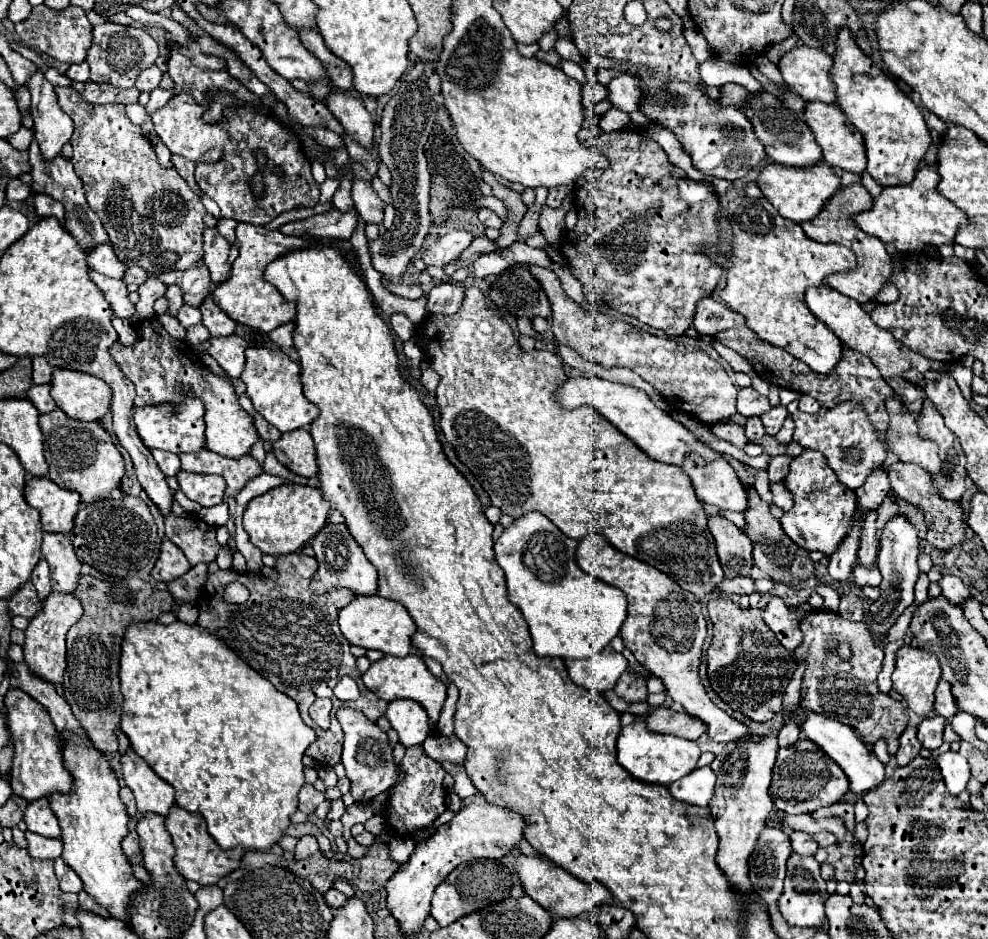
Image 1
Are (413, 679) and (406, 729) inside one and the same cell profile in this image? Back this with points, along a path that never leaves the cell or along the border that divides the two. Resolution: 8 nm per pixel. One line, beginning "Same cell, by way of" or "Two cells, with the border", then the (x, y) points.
Two cells, with the border (389, 702), (396, 701), (399, 699), (412, 699), (413, 701), (417, 701), (417, 703), (420, 703), (429, 714), (431, 733)

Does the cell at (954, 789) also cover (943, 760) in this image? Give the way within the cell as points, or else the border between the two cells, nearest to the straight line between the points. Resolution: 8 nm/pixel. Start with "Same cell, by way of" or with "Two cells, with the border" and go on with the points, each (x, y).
Same cell, by way of (949, 775)

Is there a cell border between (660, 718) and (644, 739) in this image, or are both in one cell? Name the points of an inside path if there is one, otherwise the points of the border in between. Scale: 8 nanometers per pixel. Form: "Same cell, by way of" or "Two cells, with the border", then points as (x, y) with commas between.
Two cells, with the border (645, 717), (647, 727), (651, 731), (654, 731), (655, 733), (676, 735), (677, 737), (688, 739), (689, 741), (697, 742)

